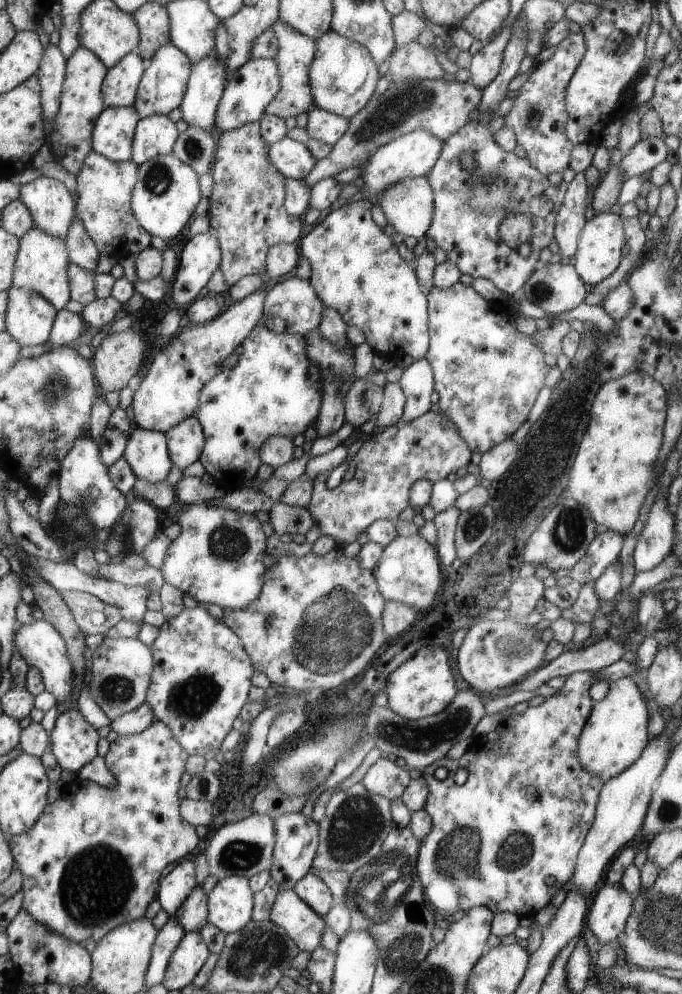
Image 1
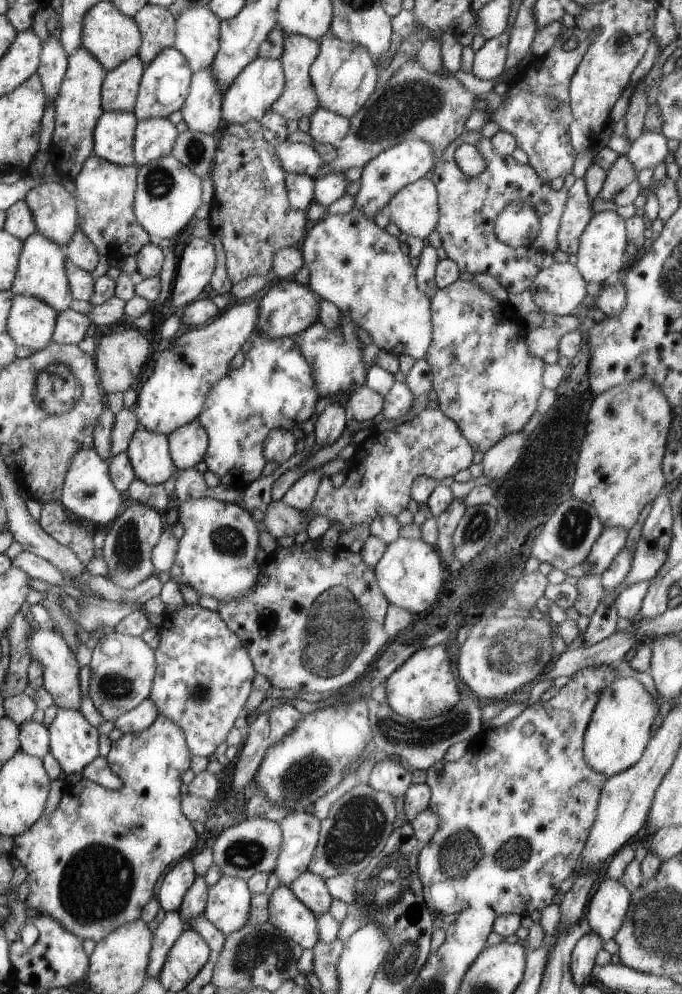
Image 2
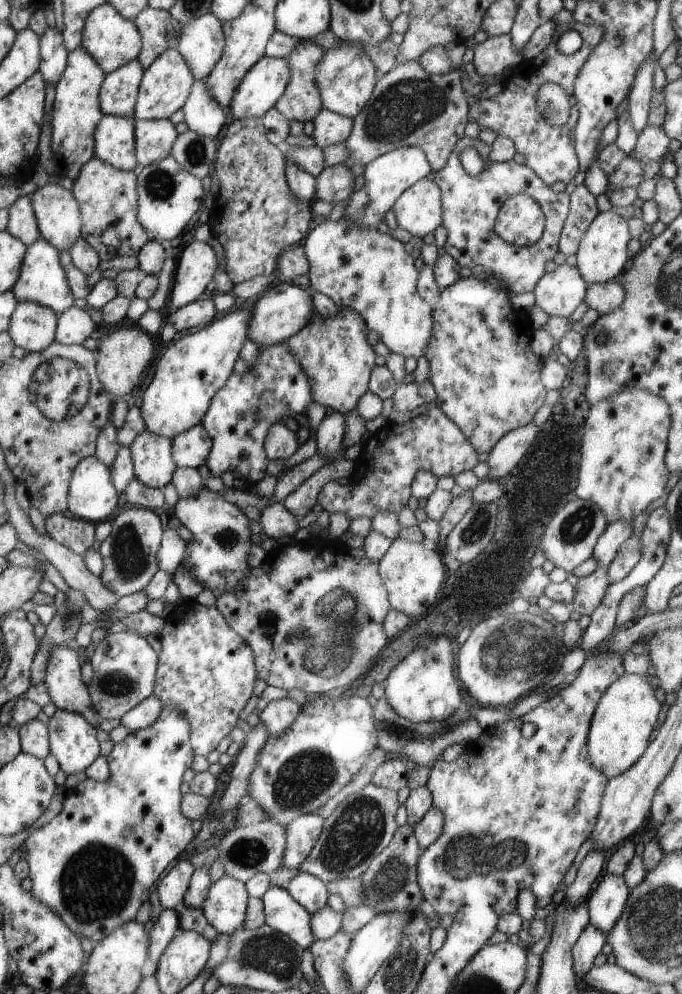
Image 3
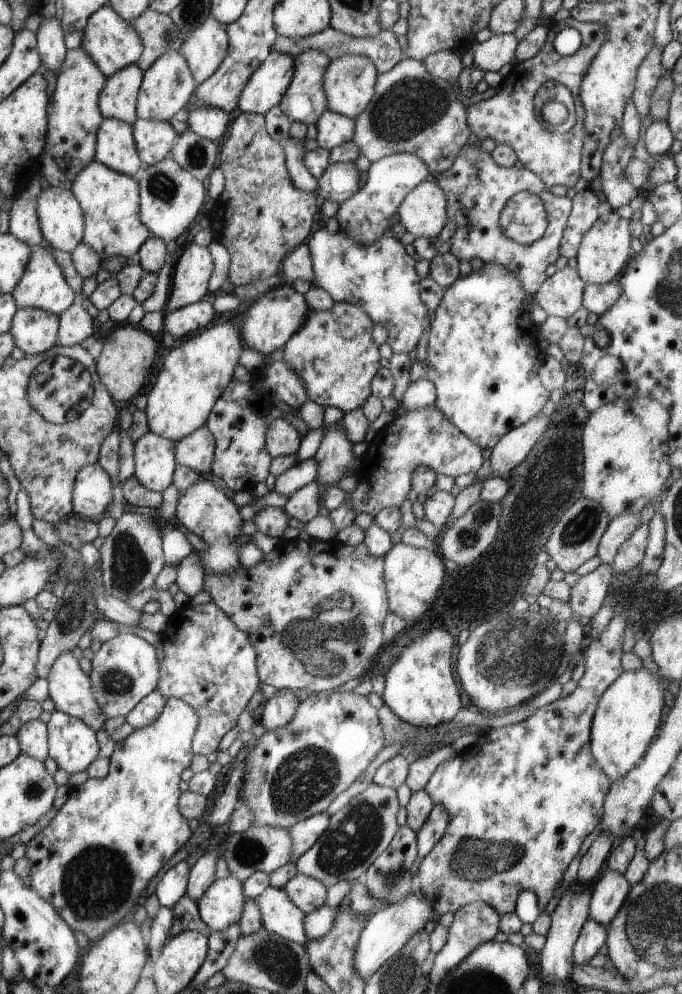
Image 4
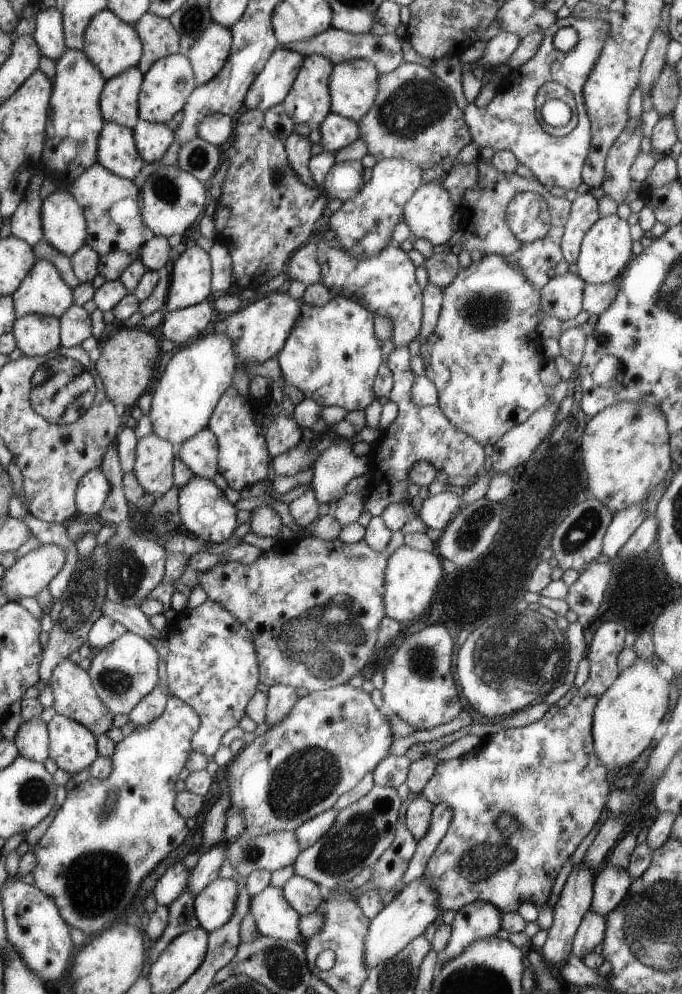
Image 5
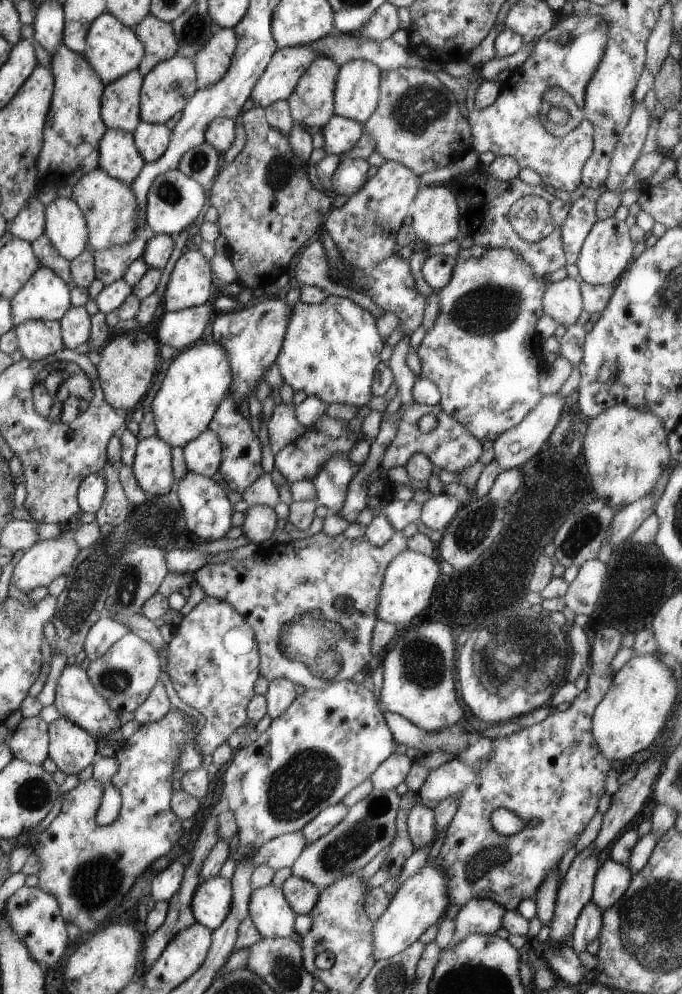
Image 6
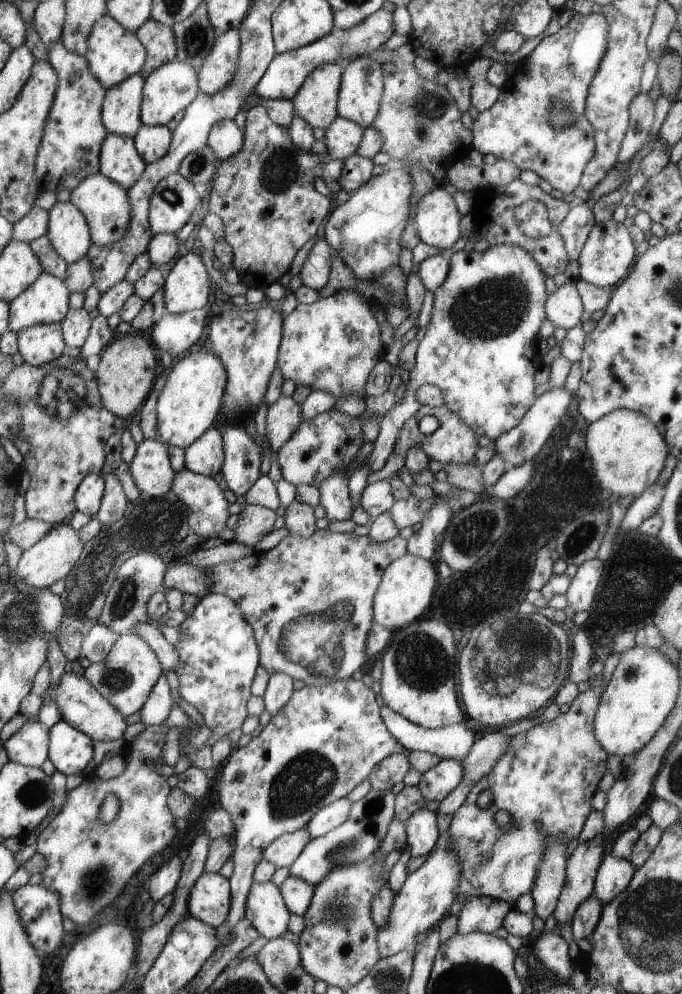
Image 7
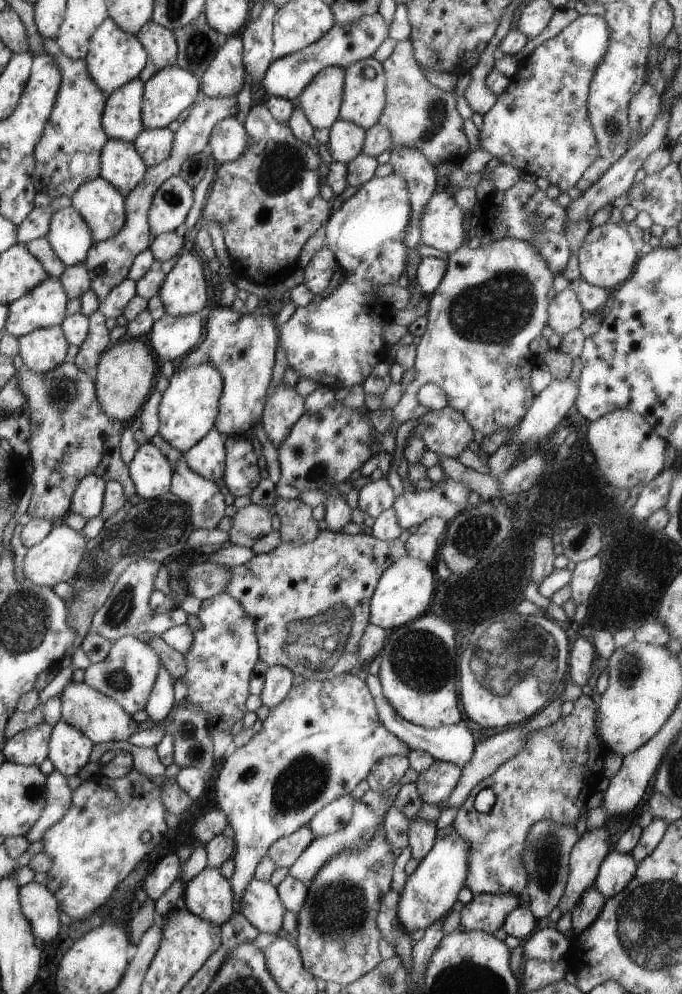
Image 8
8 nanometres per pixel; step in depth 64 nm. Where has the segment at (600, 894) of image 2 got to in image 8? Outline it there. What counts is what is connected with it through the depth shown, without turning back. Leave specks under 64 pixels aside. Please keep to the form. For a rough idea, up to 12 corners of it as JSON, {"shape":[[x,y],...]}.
{"shape":[[630,853],[605,855],[594,878],[609,898],[634,875]]}

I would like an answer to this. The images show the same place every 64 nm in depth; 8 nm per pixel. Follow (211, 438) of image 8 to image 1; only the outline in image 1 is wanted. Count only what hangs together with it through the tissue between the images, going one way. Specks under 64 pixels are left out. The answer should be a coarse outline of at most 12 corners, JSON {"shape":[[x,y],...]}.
{"shape":[[191,415],[164,433],[173,465],[182,471],[198,460],[204,445]]}

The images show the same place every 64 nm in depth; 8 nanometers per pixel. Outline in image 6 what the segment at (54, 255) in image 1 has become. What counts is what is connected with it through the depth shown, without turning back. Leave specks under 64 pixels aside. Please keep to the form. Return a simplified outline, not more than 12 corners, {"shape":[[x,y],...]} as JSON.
{"shape":[[39,266],[10,298],[13,326],[58,321],[69,284]]}

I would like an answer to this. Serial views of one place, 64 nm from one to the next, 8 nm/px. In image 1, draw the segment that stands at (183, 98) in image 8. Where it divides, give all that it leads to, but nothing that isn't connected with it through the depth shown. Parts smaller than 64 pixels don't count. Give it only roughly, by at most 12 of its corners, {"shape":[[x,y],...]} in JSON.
{"shape":[[171,43],[149,59],[133,108],[167,115],[184,97],[189,57]]}

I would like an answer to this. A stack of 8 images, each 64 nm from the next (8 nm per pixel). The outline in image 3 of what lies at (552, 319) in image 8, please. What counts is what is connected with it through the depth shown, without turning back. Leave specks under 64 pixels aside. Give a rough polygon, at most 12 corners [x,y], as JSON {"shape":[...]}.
{"shape":[[563,263],[535,283],[534,305],[564,316],[584,301],[587,283]]}

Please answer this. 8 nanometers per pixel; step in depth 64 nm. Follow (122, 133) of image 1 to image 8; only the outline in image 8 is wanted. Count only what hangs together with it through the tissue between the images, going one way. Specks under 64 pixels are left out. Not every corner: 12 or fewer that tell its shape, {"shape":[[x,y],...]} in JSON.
{"shape":[[108,138],[99,177],[127,196],[146,166],[133,143]]}

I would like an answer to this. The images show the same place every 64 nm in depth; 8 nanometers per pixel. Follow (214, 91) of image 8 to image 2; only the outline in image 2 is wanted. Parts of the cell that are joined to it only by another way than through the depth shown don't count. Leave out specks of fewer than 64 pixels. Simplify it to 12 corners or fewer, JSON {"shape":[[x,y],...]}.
{"shape":[[207,6],[175,15],[176,48],[191,72],[219,48],[220,18]]}

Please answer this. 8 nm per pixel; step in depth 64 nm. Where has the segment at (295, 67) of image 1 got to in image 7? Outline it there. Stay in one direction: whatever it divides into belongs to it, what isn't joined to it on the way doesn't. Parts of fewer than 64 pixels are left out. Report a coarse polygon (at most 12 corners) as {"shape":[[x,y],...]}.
{"shape":[[316,66],[293,96],[294,114],[325,130],[336,117],[342,69]]}

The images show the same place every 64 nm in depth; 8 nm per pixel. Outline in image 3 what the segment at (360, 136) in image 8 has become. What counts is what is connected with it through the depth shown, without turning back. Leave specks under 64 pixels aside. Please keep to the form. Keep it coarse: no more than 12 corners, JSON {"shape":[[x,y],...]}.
{"shape":[[321,109],[311,120],[315,146],[343,143],[352,118]]}

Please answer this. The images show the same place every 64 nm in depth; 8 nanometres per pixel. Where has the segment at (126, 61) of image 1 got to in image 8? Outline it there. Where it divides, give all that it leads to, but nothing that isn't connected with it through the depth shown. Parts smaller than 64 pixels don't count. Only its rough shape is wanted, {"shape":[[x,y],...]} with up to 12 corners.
{"shape":[[137,77],[107,95],[107,139],[132,143],[143,128]]}

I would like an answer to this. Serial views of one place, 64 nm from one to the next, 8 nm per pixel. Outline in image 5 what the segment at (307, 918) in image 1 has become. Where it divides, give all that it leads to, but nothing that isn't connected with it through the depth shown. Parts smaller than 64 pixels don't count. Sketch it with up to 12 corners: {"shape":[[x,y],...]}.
{"shape":[[267,885],[250,898],[260,935],[302,940],[300,914],[282,889]]}

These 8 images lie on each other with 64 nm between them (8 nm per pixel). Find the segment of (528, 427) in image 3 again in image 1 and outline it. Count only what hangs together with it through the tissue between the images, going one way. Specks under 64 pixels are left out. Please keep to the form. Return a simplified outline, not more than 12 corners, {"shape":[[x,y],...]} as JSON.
{"shape":[[511,437],[481,453],[481,478],[502,476],[519,446]]}

